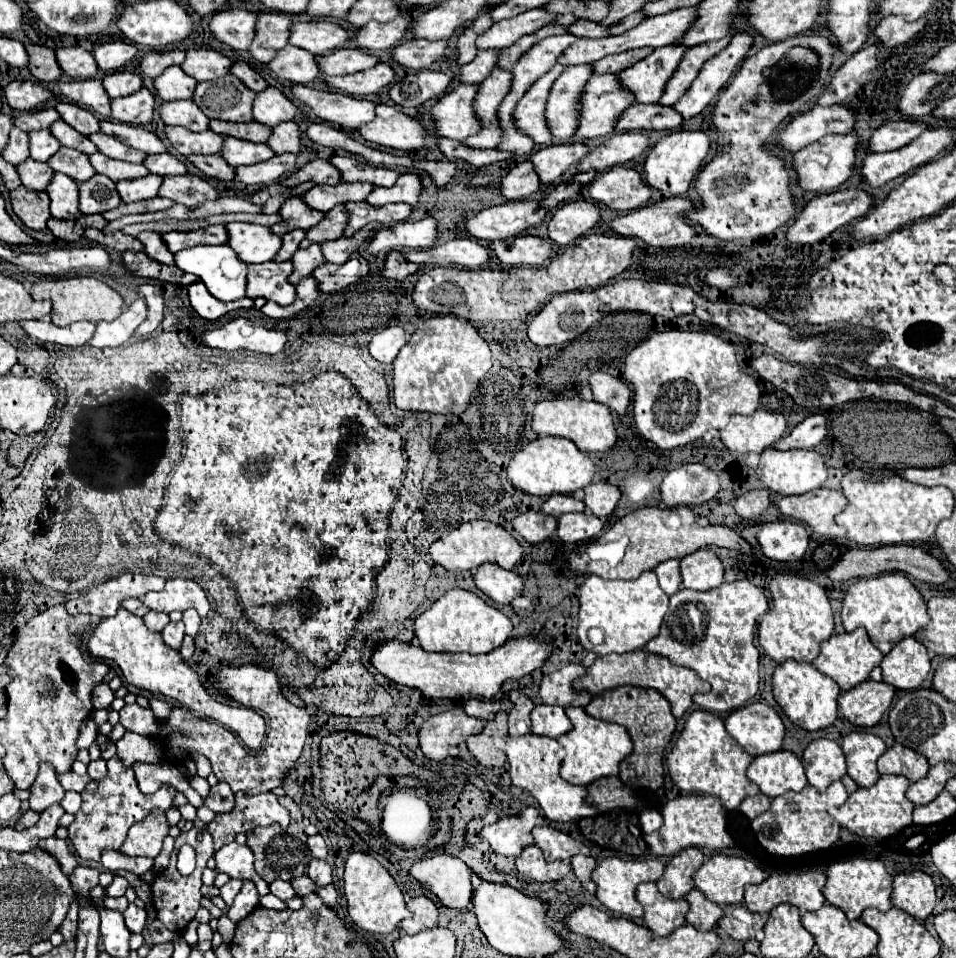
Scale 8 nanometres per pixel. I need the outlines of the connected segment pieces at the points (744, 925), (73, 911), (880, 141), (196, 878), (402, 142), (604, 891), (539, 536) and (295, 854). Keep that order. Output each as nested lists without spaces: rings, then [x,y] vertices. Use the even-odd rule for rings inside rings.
[[[726,905],[724,917],[718,921],[718,927],[724,929],[736,941],[754,939],[756,931],[760,931],[768,921],[768,915],[752,913],[746,905]]]
[[[72,901],[72,907],[66,915],[66,919],[60,925],[60,933],[62,933],[66,941],[75,940],[76,938],[76,921],[78,921],[78,903]]]
[[[918,121],[884,123],[872,133],[868,141],[868,153],[882,153],[882,151],[894,151],[898,147],[904,147],[906,143],[910,143],[914,137],[918,137],[926,129],[928,127]]]
[[[192,827],[190,831],[182,833],[178,839],[176,839],[176,847],[174,847],[174,853],[170,857],[170,865],[166,871],[158,873],[156,881],[152,883],[152,899],[154,899],[154,907],[156,907],[156,913],[158,913],[158,919],[164,923],[164,927],[168,927],[170,931],[174,933],[182,933],[186,929],[186,925],[194,919],[196,911],[200,909],[200,899],[202,899],[202,893],[200,893],[200,887],[202,887],[202,871],[206,867],[206,861],[214,855],[214,843],[212,843],[212,835],[202,829],[198,831],[196,827]],[[198,833],[202,833],[202,841],[198,841]],[[184,843],[190,843],[194,849],[196,849],[196,859],[198,859],[198,865],[194,869],[192,875],[184,877],[178,873],[176,869],[176,853],[184,845]]]
[[[378,105],[374,121],[356,129],[356,133],[378,147],[386,149],[402,149],[412,151],[424,147],[426,131],[420,123],[404,113],[400,113],[392,105]]]
[[[608,857],[602,863],[596,865],[592,873],[592,881],[596,883],[596,897],[600,903],[610,909],[612,913],[624,915],[624,917],[642,917],[644,909],[636,901],[636,885],[646,881],[658,881],[662,877],[664,863],[660,859],[644,859],[644,861],[626,861],[620,857]]]
[[[526,511],[512,521],[514,531],[518,531],[528,543],[542,543],[556,531],[556,525],[556,517],[540,511]]]
[[[280,797],[280,805],[284,805],[288,811],[290,811],[290,817],[292,817],[292,823],[288,829],[282,829],[280,825],[270,825],[266,829],[252,829],[248,833],[248,847],[252,849],[256,861],[256,871],[258,875],[270,883],[274,879],[282,879],[282,881],[290,881],[302,873],[306,873],[306,867],[312,859],[312,853],[306,845],[306,833],[304,833],[304,817],[302,817],[302,811],[300,807],[288,797]]]

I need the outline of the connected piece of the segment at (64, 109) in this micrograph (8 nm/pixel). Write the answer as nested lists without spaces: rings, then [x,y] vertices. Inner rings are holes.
[[[56,103],[54,109],[58,111],[60,119],[70,123],[78,133],[90,135],[90,133],[98,131],[98,119],[90,111],[78,107],[78,105],[72,105],[72,103]]]

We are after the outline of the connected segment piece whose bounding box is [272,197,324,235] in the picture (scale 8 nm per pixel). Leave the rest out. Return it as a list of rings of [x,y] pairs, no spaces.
[[[290,197],[282,203],[280,207],[280,217],[282,221],[278,225],[272,227],[272,231],[276,233],[286,233],[286,231],[292,231],[292,229],[304,229],[308,231],[310,227],[314,227],[324,215],[320,211],[314,211],[310,209],[300,197]]]

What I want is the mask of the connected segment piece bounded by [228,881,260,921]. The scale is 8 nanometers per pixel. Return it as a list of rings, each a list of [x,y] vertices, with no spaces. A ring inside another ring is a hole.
[[[244,881],[242,891],[236,895],[232,907],[228,909],[228,917],[232,921],[244,919],[248,913],[252,913],[258,907],[258,901],[260,901],[260,897],[258,897],[258,891],[256,891],[254,883],[252,881]]]

